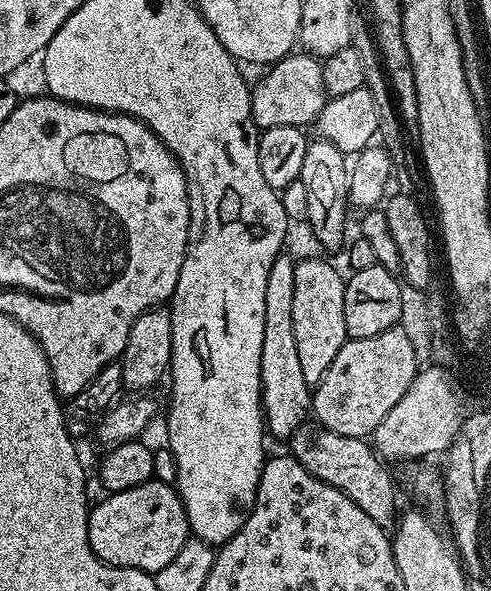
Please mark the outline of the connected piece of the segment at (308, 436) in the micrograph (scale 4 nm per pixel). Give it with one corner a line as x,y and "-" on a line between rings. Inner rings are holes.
304,424
289,439
289,446
290,457
298,460
317,480
349,496
349,500
353,500
353,504
357,504
357,508
361,508
361,512
365,512
369,520
384,528
396,525
395,482
386,470
388,467
384,459
380,458
364,439
337,436
337,432
324,430
318,424

